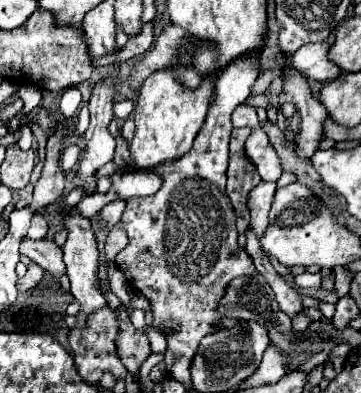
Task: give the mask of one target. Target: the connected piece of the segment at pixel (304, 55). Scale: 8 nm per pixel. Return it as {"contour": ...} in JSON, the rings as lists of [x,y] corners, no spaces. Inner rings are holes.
{"contour":[[[316,42],[316,44],[308,44],[308,46],[302,46],[296,54],[288,56],[286,64],[296,68],[298,72],[306,74],[308,78],[312,80],[318,80],[318,82],[330,82],[334,78],[340,76],[340,68],[328,58],[328,52],[330,52],[330,46],[328,42]]]}

